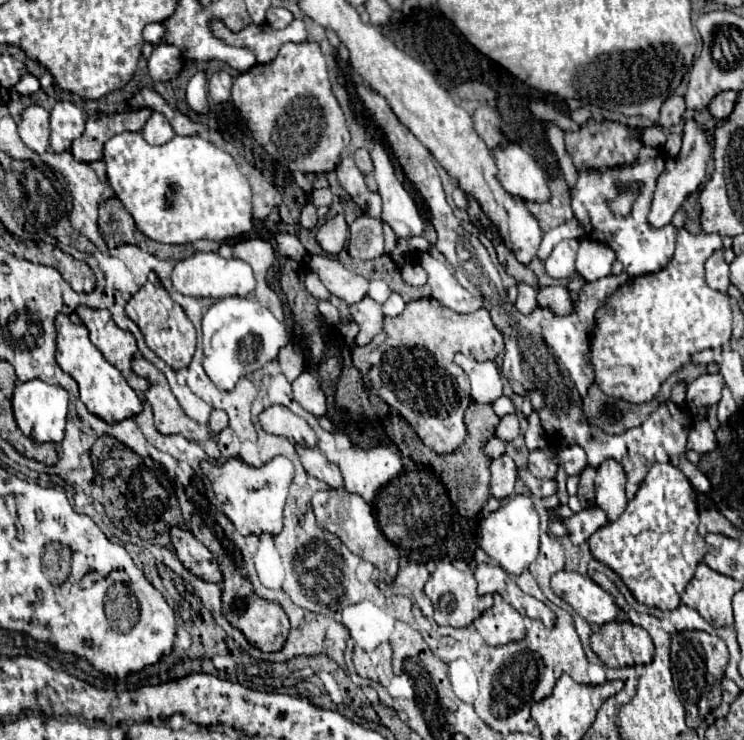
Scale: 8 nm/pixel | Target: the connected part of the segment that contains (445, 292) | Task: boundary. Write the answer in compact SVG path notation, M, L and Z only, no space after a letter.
M418 253L416 263L428 273L428 285L432 287L432 297L446 309L454 309L456 313L474 313L482 307L482 301L468 293L454 277L452 269L432 257L430 253Z

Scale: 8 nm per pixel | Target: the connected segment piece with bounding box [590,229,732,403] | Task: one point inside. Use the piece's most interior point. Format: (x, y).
(648, 329)

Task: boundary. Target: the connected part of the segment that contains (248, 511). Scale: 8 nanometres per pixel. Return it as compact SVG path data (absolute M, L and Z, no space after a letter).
M274 457L264 467L256 469L240 459L228 459L224 465L210 465L202 461L204 475L212 481L212 489L218 499L222 499L226 517L234 523L240 535L278 535L282 531L284 503L294 477L294 467L286 457Z

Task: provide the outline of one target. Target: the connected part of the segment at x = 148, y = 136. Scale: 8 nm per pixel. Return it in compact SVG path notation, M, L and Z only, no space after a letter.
M152 113L150 119L146 121L144 129L142 129L142 137L150 143L150 145L164 145L174 137L174 129L172 125L166 121L166 117L162 117L160 113Z

